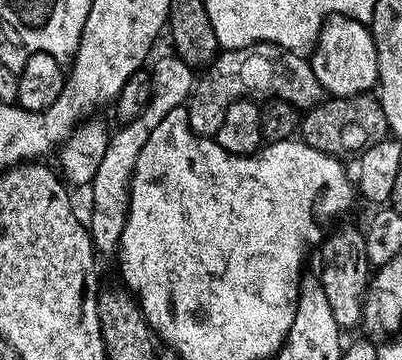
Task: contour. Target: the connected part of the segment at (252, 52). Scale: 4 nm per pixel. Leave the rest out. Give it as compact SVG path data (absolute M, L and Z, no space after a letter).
M254 43L249 47L220 50L214 63L206 68L207 75L198 80L191 92L187 108L187 123L200 137L213 137L225 121L225 109L241 99L270 101L280 99L300 109L310 109L324 102L323 86L317 81L310 62L302 54L287 51L276 43Z

